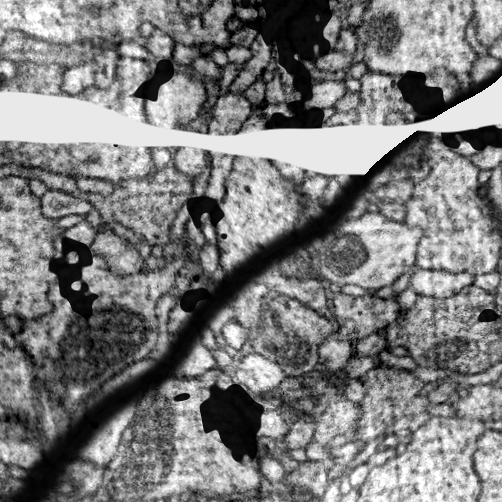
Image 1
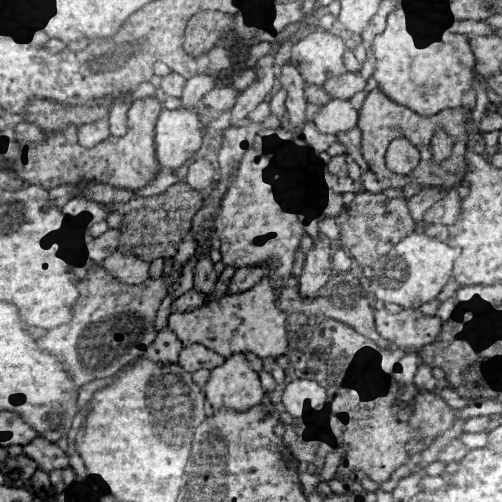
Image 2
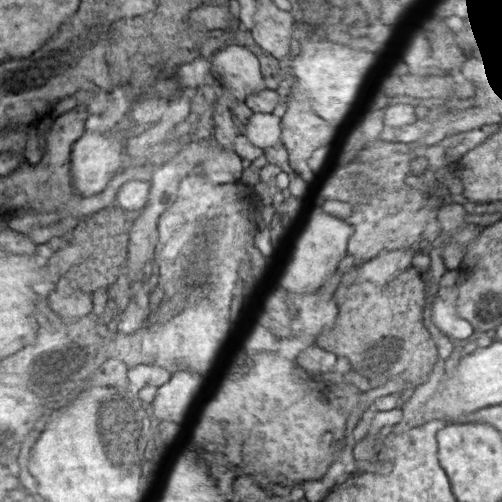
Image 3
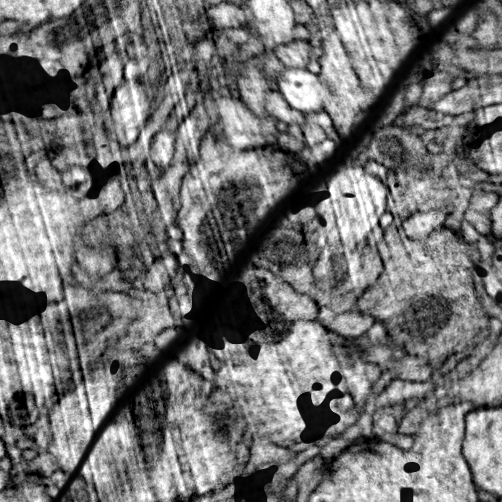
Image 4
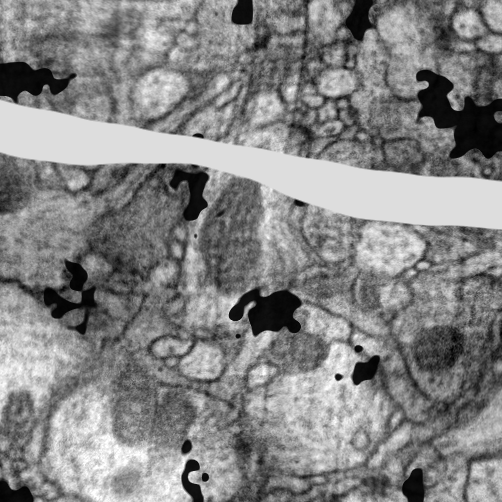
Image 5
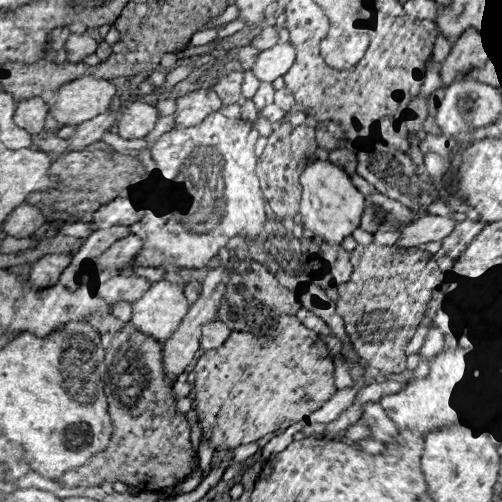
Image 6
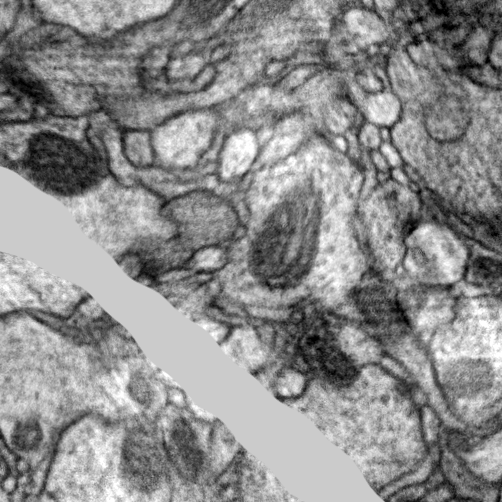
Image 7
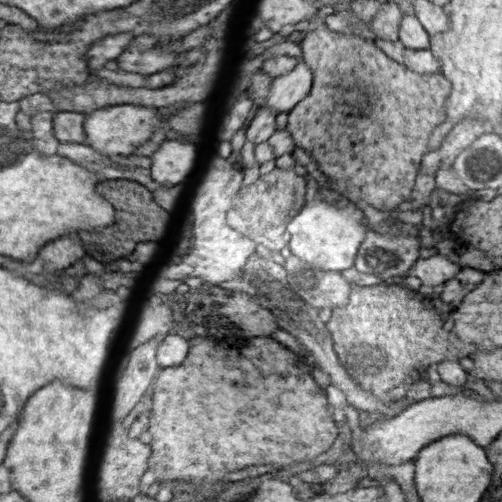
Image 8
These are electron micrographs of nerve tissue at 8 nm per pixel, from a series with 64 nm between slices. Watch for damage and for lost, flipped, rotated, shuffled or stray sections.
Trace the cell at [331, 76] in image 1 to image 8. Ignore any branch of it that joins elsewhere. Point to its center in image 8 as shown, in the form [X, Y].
[260, 88]

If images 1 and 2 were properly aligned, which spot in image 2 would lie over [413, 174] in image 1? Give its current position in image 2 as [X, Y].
[451, 194]

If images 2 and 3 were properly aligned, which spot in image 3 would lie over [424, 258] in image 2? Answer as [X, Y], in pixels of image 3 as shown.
[314, 239]

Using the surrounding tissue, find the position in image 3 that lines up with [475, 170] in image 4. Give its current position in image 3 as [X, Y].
[459, 201]

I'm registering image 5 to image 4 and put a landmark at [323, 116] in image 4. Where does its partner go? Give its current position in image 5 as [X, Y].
[342, 102]

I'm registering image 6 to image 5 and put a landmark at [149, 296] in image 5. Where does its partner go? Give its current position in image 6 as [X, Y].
[91, 237]

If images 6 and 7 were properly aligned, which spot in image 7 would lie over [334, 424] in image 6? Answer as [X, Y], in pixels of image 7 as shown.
[424, 487]

